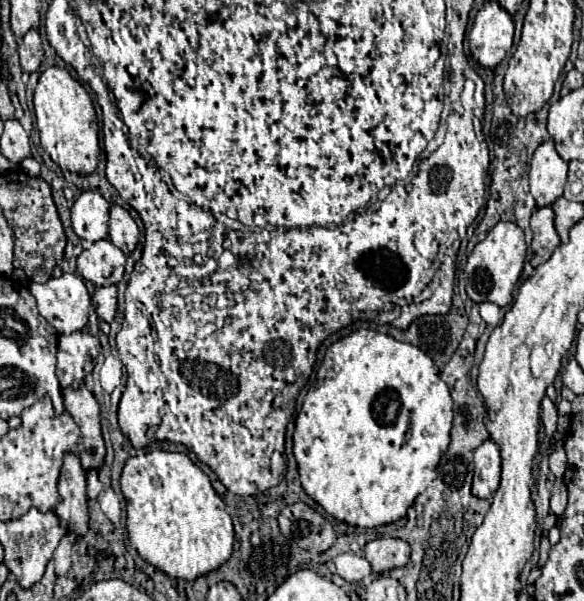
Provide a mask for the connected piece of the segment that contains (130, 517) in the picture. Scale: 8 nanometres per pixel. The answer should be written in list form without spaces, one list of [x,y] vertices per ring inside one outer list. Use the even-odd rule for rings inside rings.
[[[145,451],[125,461],[121,491],[127,501],[127,531],[137,553],[169,577],[195,579],[223,565],[231,555],[233,525],[209,477],[177,451]]]

